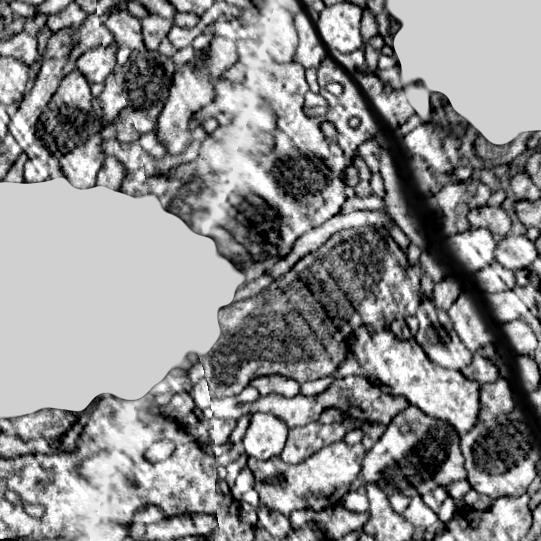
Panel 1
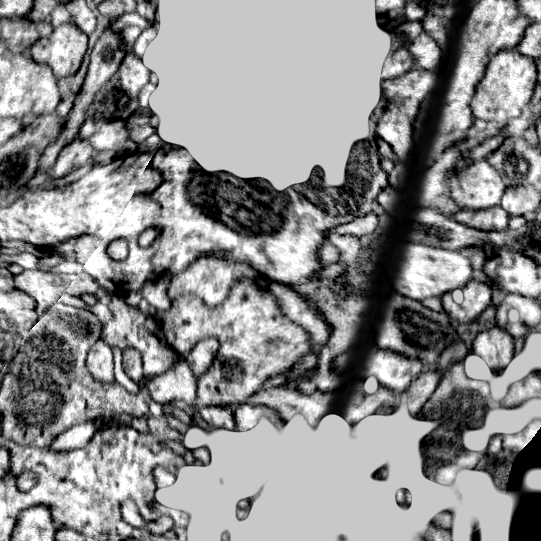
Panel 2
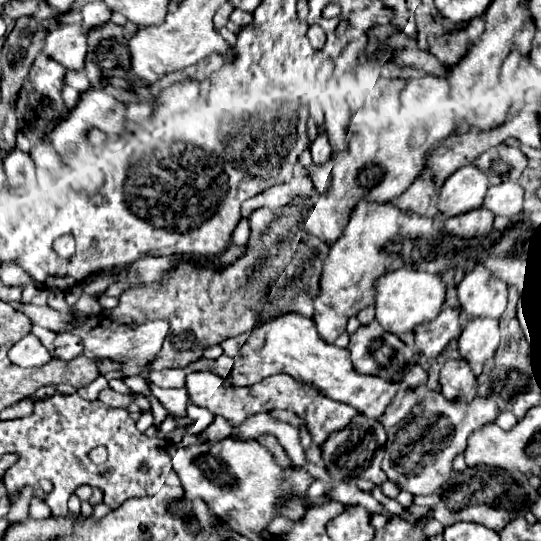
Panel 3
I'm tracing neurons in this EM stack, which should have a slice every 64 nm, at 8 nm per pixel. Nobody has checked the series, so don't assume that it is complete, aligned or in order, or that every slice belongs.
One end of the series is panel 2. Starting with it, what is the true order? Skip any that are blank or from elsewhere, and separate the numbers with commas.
2, 3, 1

